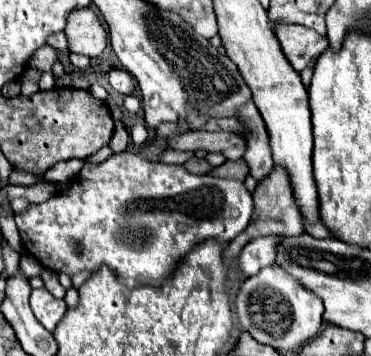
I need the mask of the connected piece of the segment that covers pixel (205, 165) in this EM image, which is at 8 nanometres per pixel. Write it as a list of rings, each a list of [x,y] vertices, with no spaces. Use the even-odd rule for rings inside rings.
[[[190,159],[188,163],[184,163],[184,167],[196,175],[206,175],[212,171],[212,165],[206,159]]]

